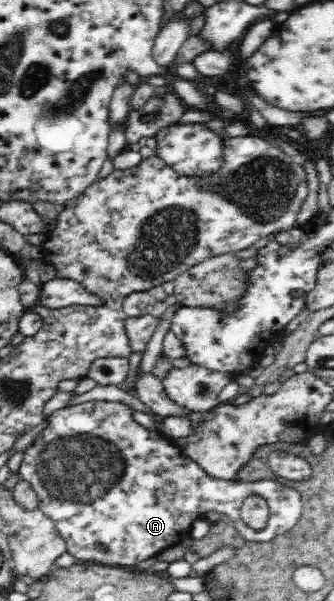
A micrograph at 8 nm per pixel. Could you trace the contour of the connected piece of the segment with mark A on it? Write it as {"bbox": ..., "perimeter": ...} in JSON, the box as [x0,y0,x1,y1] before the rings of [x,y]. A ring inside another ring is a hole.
{"bbox":[19,401,303,566],"perimeter":[[[93,401],[80,403],[75,405],[68,405],[59,410],[55,410],[45,417],[48,421],[48,425],[42,432],[38,433],[34,437],[33,442],[27,446],[24,451],[24,458],[20,465],[19,475],[20,479],[28,482],[32,487],[32,490],[37,494],[39,505],[37,506],[54,522],[56,528],[56,534],[60,536],[60,539],[66,542],[67,553],[78,561],[78,563],[86,564],[102,564],[103,566],[136,566],[138,563],[144,562],[146,559],[158,555],[160,552],[170,548],[171,546],[177,546],[181,544],[184,539],[189,537],[190,528],[192,523],[196,519],[202,519],[205,513],[208,511],[218,511],[223,515],[228,515],[234,523],[234,527],[238,531],[238,534],[245,540],[264,543],[271,542],[272,539],[278,538],[279,535],[286,534],[288,530],[292,530],[296,522],[299,521],[300,514],[303,511],[303,498],[302,494],[295,488],[288,487],[286,484],[272,480],[260,480],[255,482],[239,482],[238,480],[225,480],[210,477],[200,465],[197,465],[190,457],[185,455],[185,451],[180,446],[176,445],[174,441],[171,441],[169,437],[162,435],[158,431],[151,431],[144,428],[140,423],[132,418],[132,408],[122,402],[111,401]],[[250,497],[260,497],[264,499],[269,507],[269,520],[267,526],[260,531],[256,531],[251,527],[246,526],[244,520],[240,517],[239,511],[244,505],[244,502],[250,499]],[[101,543],[105,549],[105,552],[98,550],[98,545]]]}

